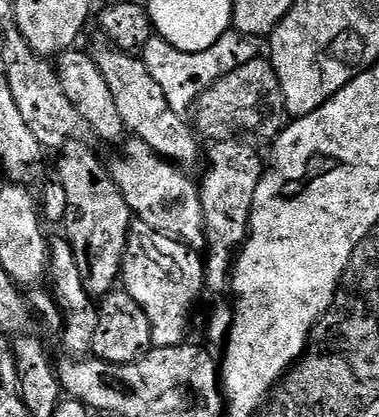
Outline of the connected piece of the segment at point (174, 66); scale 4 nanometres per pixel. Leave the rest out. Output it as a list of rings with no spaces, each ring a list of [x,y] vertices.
[[[229,32],[223,34],[213,46],[206,48],[206,52],[182,52],[164,38],[153,36],[144,45],[142,57],[146,68],[150,68],[150,76],[154,76],[154,80],[162,87],[162,92],[166,92],[170,108],[174,108],[174,112],[187,115],[211,82],[216,82],[226,76],[226,72],[234,72],[234,68],[242,68],[242,64],[254,60],[258,56],[256,46],[257,43],[246,35]]]

